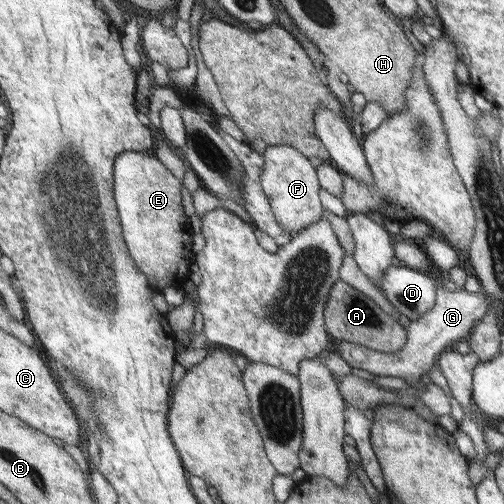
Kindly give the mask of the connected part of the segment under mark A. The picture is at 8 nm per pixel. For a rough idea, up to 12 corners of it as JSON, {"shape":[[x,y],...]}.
{"shape":[[337,280],[326,304],[336,342],[396,354],[407,329]]}

